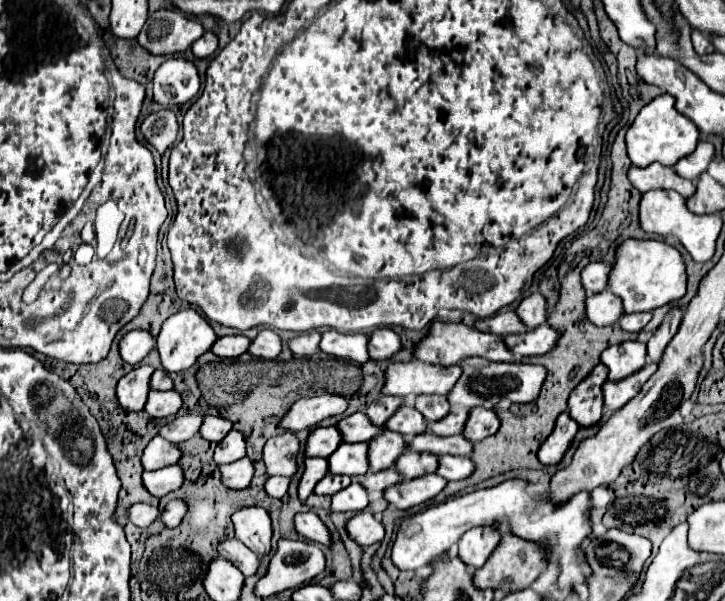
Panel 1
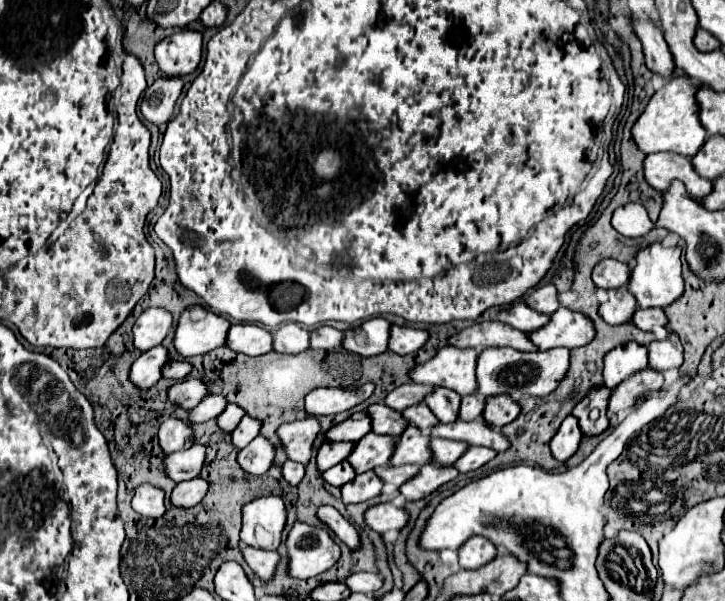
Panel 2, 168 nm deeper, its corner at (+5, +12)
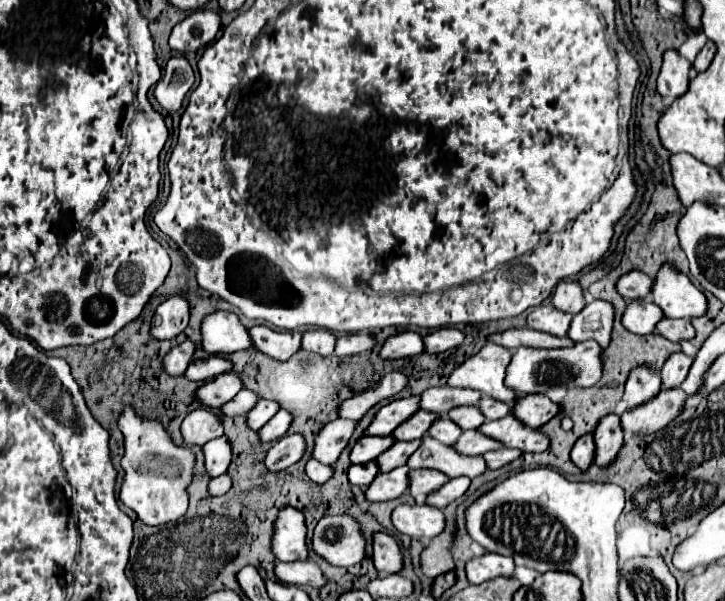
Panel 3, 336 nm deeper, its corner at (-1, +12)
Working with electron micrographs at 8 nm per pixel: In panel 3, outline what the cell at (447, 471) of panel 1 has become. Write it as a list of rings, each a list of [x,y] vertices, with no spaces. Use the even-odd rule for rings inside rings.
[[[499,448],[499,450],[495,450],[495,452],[483,454],[483,458],[485,458],[485,462],[487,462],[487,466],[489,466],[491,470],[497,470],[497,468],[501,468],[501,466],[505,466],[505,464],[517,460],[521,454],[523,454],[523,452],[519,452],[519,450]]]

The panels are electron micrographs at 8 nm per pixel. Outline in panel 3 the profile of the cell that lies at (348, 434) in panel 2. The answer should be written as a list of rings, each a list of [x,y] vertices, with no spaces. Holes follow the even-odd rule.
[[[409,396],[401,400],[393,400],[379,410],[373,424],[367,428],[367,434],[373,436],[391,436],[391,432],[403,424],[403,420],[411,418],[419,410],[419,396]]]

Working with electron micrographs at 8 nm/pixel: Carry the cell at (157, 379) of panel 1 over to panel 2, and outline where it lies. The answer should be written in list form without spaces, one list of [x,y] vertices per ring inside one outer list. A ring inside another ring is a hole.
[[[169,360],[165,364],[165,368],[161,368],[163,372],[163,378],[173,378],[173,380],[183,380],[189,372],[191,372],[191,364],[187,362],[173,362]]]

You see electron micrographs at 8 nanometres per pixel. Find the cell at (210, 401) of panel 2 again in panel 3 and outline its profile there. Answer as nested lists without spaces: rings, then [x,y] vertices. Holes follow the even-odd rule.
[[[243,388],[243,392],[239,392],[231,402],[227,402],[227,404],[223,406],[223,412],[225,412],[227,416],[247,414],[257,402],[259,402],[259,396],[257,396],[255,392],[251,392],[251,390],[245,390],[245,388]]]

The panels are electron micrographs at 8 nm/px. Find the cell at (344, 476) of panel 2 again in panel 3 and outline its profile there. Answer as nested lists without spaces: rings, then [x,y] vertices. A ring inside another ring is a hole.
[[[373,460],[369,464],[359,464],[359,466],[353,464],[349,468],[349,482],[357,484],[357,486],[367,486],[367,484],[371,484],[371,480],[375,480],[377,474],[379,474],[377,460]]]

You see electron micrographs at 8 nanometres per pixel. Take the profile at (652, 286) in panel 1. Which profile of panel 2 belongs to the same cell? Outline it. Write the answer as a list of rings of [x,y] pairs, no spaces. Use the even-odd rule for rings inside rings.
[[[661,242],[649,244],[633,256],[629,262],[631,276],[629,284],[625,286],[637,300],[639,308],[649,306],[669,306],[673,300],[677,300],[683,294],[683,276],[681,276],[681,248],[679,246],[663,246]]]

